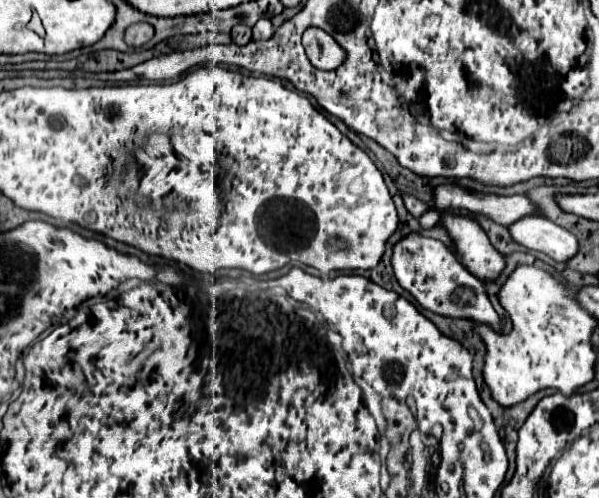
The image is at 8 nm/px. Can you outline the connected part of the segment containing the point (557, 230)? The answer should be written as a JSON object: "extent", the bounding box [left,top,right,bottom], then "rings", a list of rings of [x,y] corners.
{"extent":[509,219,579,263],"rings":[[[519,219],[509,227],[511,237],[531,251],[541,251],[553,261],[565,263],[579,253],[579,243],[573,233],[549,219]]]}

